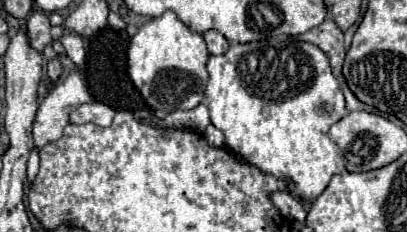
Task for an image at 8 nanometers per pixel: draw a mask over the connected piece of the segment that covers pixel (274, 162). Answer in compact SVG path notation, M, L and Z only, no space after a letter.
M272 36L260 42L230 46L222 56L210 56L208 74L210 80L204 102L210 110L212 124L224 132L226 148L244 158L250 166L256 166L260 172L284 180L288 192L310 206L312 200L324 192L330 178L340 174L346 166L344 152L328 138L330 126L344 118L348 110L326 54L308 42L290 36Z

